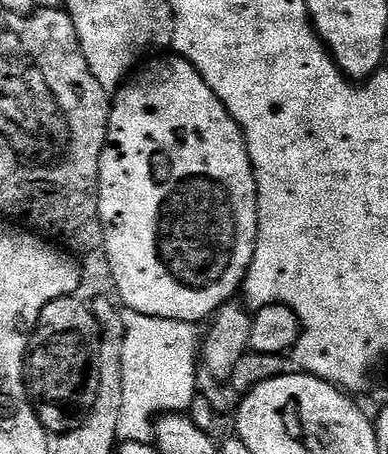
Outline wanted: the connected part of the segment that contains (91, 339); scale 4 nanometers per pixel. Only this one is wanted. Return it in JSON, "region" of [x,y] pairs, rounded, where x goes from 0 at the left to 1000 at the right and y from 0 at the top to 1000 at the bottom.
{"region":[[[196,652],[155,654],[111,676],[95,720],[75,744],[75,775],[64,789],[64,846],[75,879],[116,947],[137,958],[201,943],[253,866],[250,784],[258,778],[260,720],[237,678],[198,661]]]}

